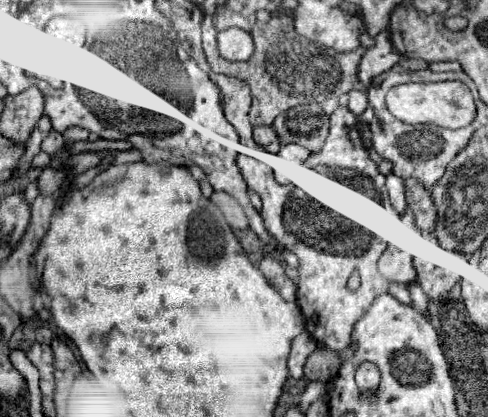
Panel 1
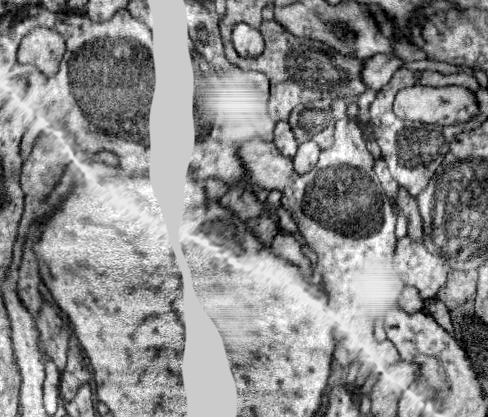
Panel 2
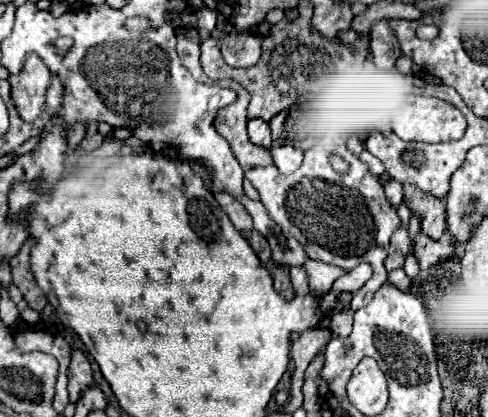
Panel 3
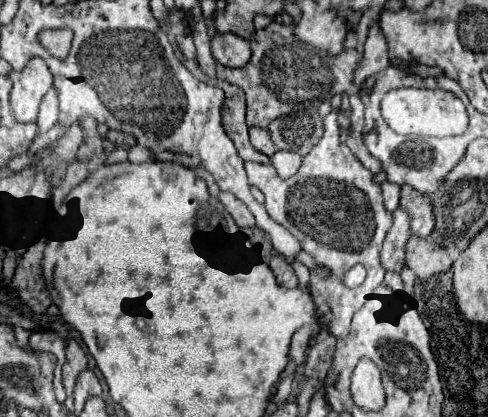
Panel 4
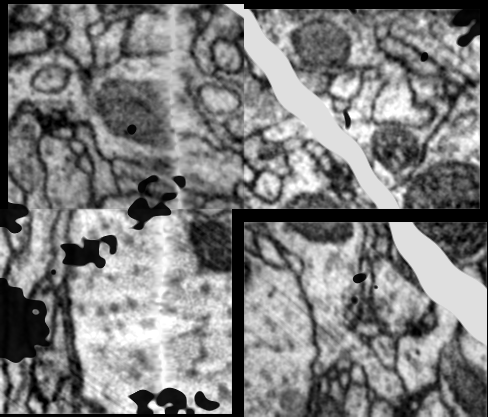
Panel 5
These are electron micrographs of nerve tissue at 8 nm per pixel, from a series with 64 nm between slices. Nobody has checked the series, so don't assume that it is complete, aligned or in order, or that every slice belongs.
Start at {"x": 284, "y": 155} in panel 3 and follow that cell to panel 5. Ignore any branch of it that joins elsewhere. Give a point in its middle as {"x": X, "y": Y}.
{"x": 267, "y": 187}

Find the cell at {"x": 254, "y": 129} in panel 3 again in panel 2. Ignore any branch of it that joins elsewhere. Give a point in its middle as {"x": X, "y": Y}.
{"x": 286, "y": 142}

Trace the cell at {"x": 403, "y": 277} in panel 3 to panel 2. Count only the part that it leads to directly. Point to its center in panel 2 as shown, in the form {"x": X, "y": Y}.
{"x": 410, "y": 301}

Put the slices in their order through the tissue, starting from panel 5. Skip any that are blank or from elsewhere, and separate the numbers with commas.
5, 2, 1, 4, 3

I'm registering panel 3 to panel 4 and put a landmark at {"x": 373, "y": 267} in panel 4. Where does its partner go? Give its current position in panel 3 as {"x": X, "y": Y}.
{"x": 377, "y": 268}

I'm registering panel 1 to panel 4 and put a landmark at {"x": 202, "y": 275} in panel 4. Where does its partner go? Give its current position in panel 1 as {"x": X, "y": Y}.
{"x": 193, "y": 285}

